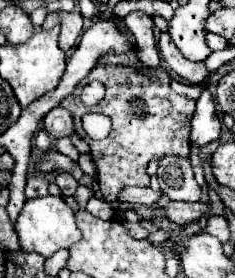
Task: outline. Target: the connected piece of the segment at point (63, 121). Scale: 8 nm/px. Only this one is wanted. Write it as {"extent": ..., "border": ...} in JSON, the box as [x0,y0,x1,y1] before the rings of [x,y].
{"extent":[45,106,73,138],"border":[[[61,106],[53,108],[47,116],[45,116],[45,130],[53,136],[53,138],[63,138],[63,136],[71,136],[73,134],[73,118],[69,116],[69,112],[65,112]]]}

